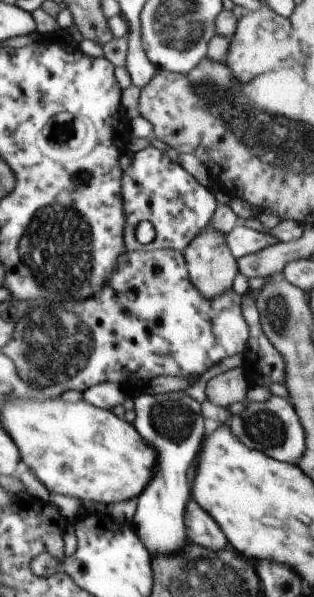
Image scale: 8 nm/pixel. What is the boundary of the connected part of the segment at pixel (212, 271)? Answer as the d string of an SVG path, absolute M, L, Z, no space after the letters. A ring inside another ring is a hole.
M206 227L189 243L189 247L183 255L188 263L190 280L197 285L198 291L202 291L202 295L208 296L209 299L216 299L232 288L234 277L238 275L238 265L230 251L226 234L216 231L214 227Z

